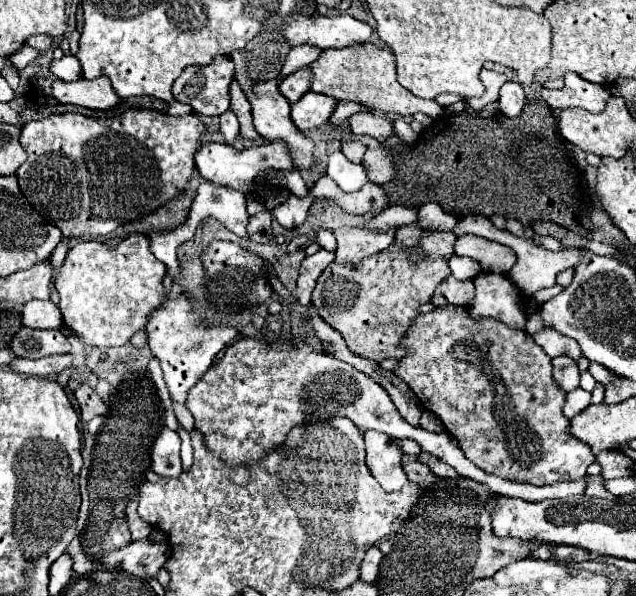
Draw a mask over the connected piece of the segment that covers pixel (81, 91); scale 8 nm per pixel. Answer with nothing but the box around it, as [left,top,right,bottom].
[52,77,122,109]

